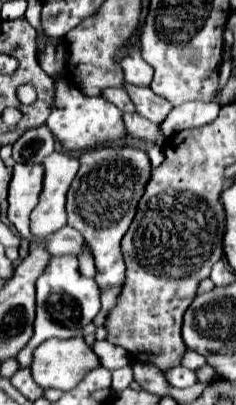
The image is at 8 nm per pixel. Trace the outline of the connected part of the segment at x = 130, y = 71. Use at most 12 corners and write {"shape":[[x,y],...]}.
{"shape":[[138,47],[120,59],[130,85],[150,87],[152,69]]}

